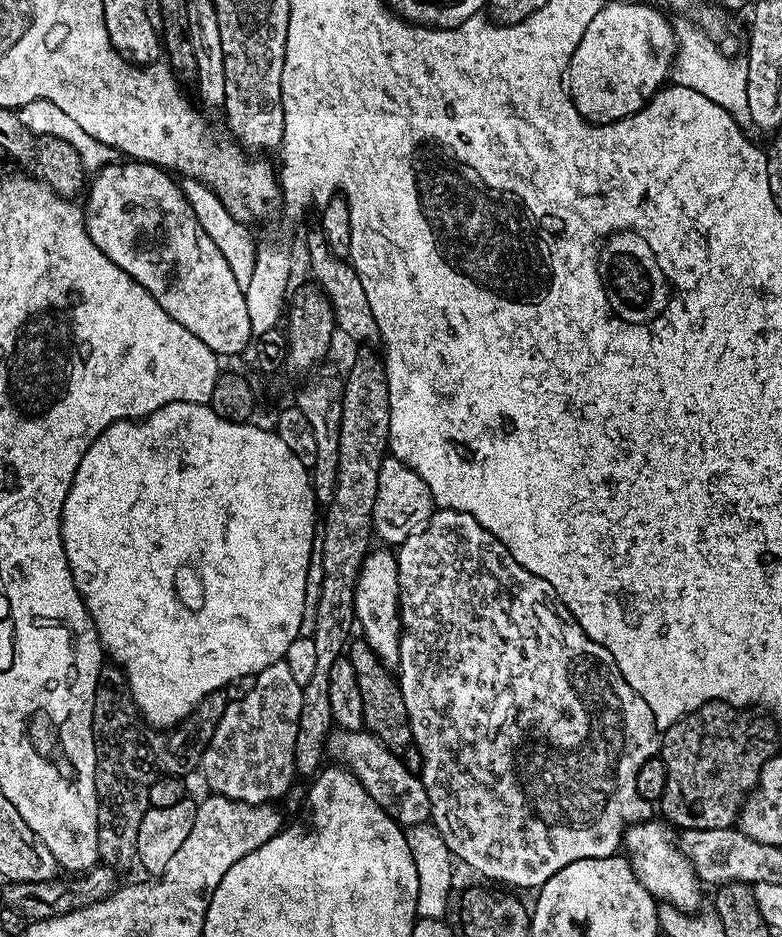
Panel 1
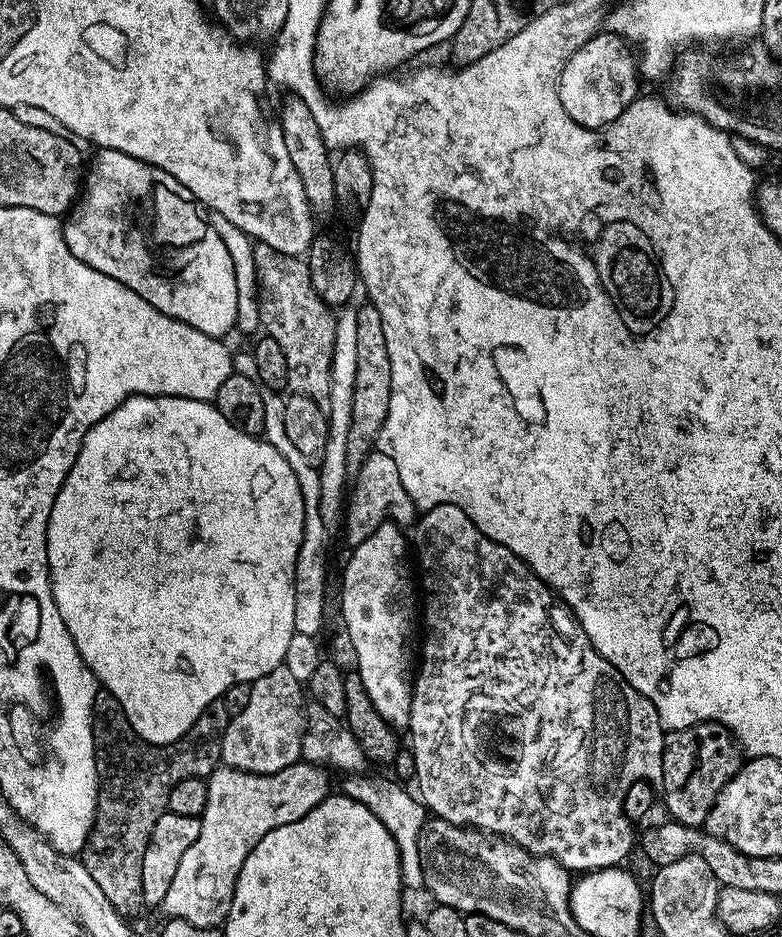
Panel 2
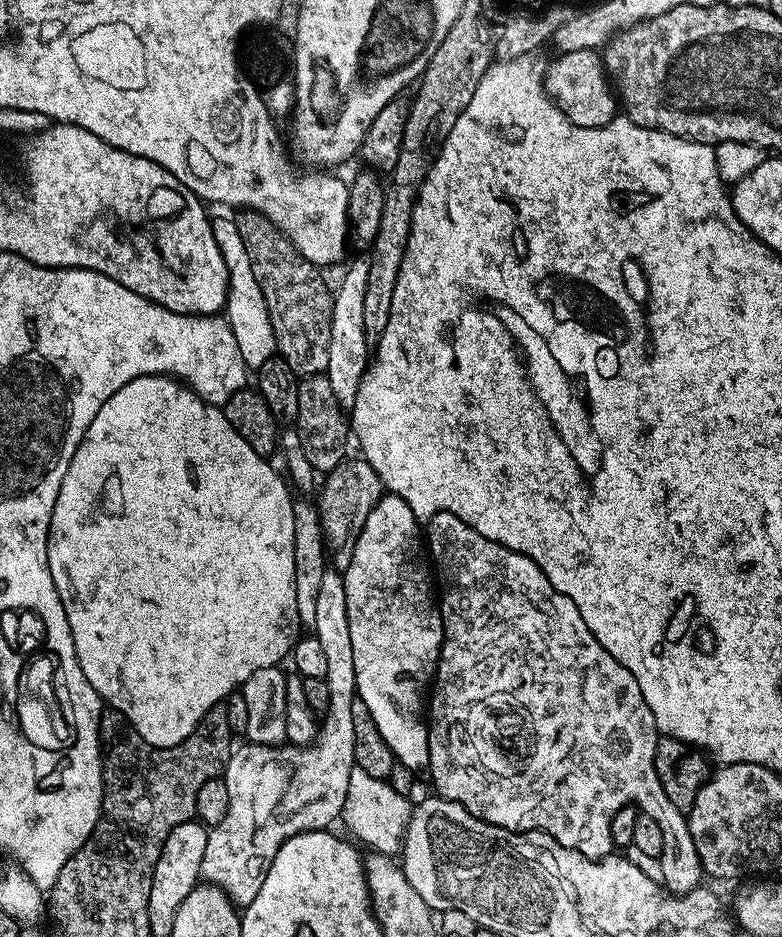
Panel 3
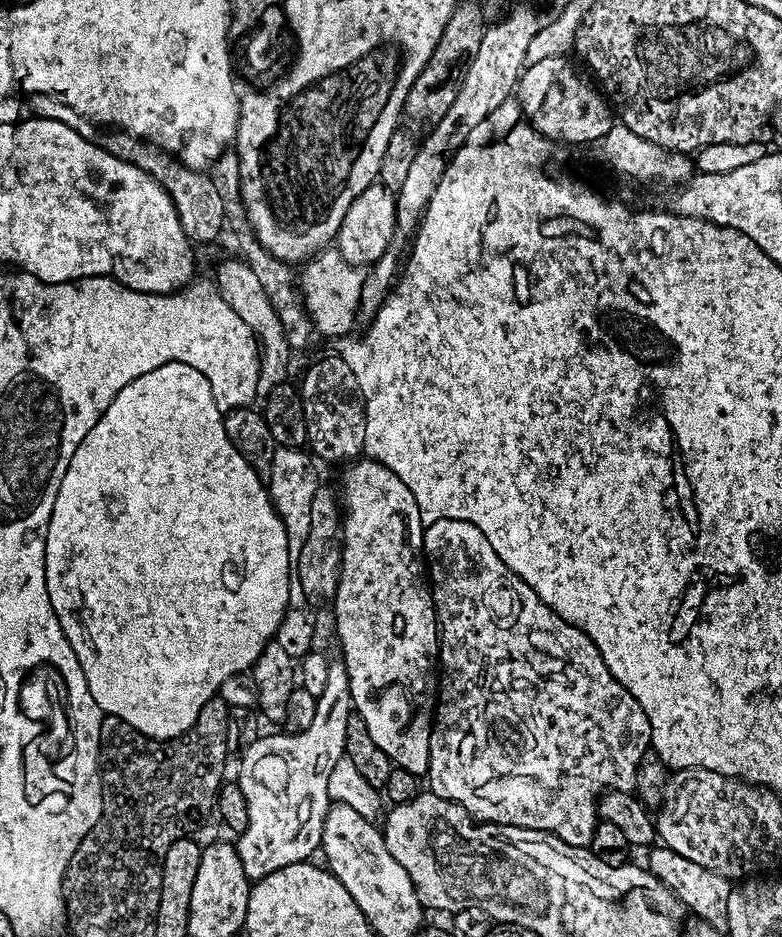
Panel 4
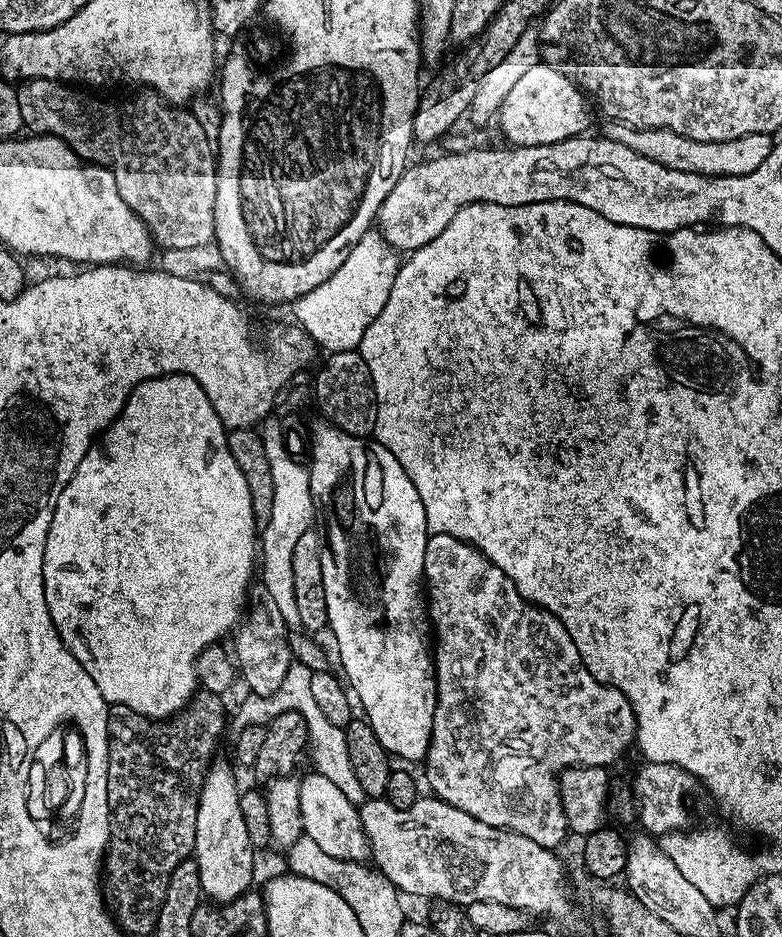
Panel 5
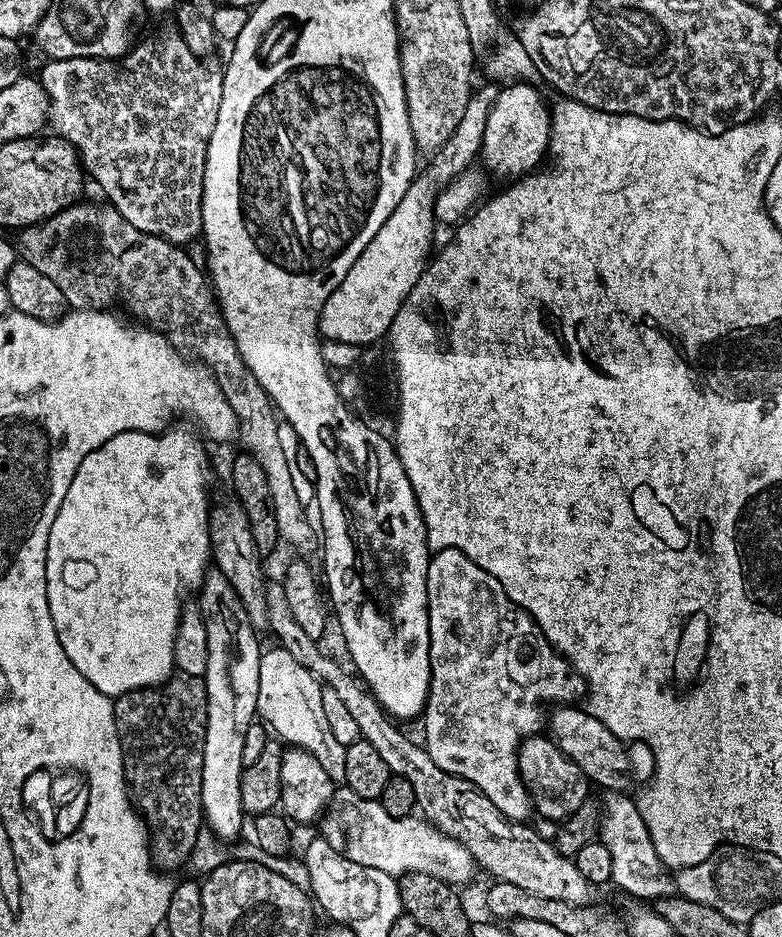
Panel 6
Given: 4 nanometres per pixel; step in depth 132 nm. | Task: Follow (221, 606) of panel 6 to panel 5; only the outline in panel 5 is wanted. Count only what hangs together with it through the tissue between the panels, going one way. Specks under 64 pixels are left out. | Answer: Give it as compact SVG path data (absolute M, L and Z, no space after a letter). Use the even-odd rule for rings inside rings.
M213 759L202 786L194 859L202 878L204 896L209 901L221 904L238 898L253 887L252 871L258 867L258 861L250 842L250 834L246 834L246 821L242 819L241 785L236 785L236 776L231 766L220 759Z

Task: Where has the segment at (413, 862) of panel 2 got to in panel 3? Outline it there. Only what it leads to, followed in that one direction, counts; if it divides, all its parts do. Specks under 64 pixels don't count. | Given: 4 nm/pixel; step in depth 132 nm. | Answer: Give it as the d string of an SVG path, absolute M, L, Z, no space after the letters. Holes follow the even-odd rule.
M354 767L350 770L350 786L346 786L346 802L340 811L340 820L361 845L366 844L365 847L371 851L396 858L401 855L404 835L412 817L414 804L410 801L408 796L398 794L398 790L394 790L387 780L370 778L366 770Z

